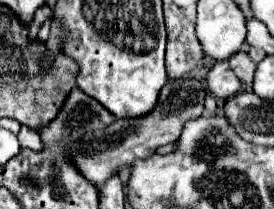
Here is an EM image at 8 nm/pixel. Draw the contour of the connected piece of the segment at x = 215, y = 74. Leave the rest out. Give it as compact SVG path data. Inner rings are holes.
M218 62L210 68L208 76L206 76L206 84L208 84L208 92L214 96L214 98L220 98L220 100L228 100L230 96L238 94L242 84L240 80L236 78L236 74L230 70L228 62Z

